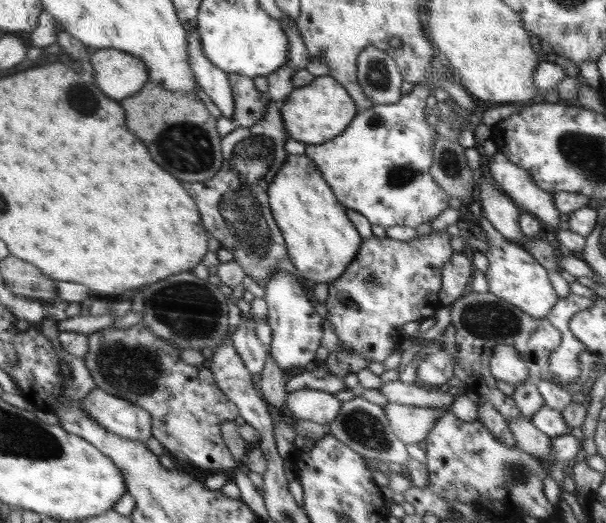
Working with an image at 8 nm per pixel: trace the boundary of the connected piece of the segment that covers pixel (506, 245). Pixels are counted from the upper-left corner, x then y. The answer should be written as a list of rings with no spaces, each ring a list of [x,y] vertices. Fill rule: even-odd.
[[[475,197],[466,206],[465,213],[470,219],[479,222],[487,233],[490,249],[484,253],[490,265],[484,274],[489,291],[532,317],[544,318],[559,299],[548,278],[547,270],[520,244],[504,238],[482,214],[481,207],[480,201]]]

